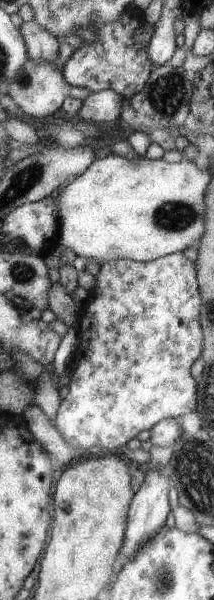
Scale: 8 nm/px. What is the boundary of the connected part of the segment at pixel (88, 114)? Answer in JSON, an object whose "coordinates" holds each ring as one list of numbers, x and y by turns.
{"coordinates":[[112,89,90,93,82,100,76,117,95,124,110,124,119,120,123,98]]}

